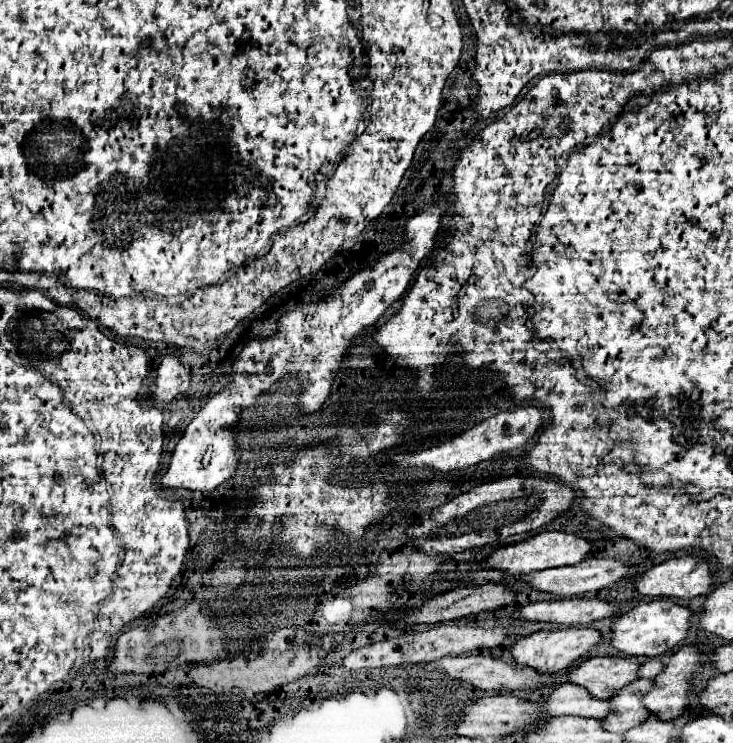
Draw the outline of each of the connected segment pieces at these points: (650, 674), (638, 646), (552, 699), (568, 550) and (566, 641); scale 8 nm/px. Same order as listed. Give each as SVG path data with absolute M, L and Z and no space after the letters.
M652 658L652 660L648 660L648 662L642 664L640 676L642 676L642 678L654 678L654 676L660 674L662 670L664 670L664 662L658 660L658 658Z
M654 600L646 604L638 604L630 612L622 614L612 626L612 646L622 654L632 656L660 656L670 652L688 636L688 628L692 622L692 610L668 600Z
M572 682L558 684L546 700L546 714L548 716L592 716L592 718L606 718L610 714L610 700L594 698L586 688L576 686Z
M542 532L534 538L516 542L516 544L508 544L500 550L496 550L488 562L486 568L498 568L498 570L506 570L510 574L530 574L536 570L546 570L546 568L556 568L556 566L572 566L572 564L580 564L588 552L592 550L592 540L582 538L578 534L570 534L570 532Z
M558 628L558 630L540 630L520 638L512 646L512 656L522 666L532 666L540 672L558 672L574 666L584 654L596 648L602 642L602 632L594 628Z

